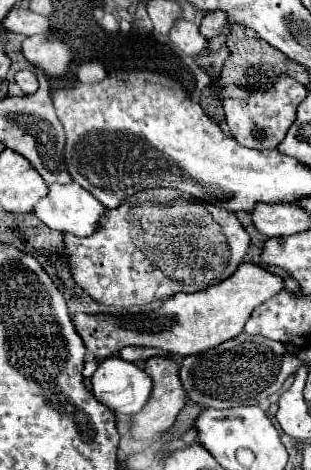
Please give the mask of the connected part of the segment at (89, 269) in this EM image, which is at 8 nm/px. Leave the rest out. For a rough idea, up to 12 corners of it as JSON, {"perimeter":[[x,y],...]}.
{"perimeter":[[210,202],[120,204],[64,234],[98,304],[226,280],[250,236]]}

